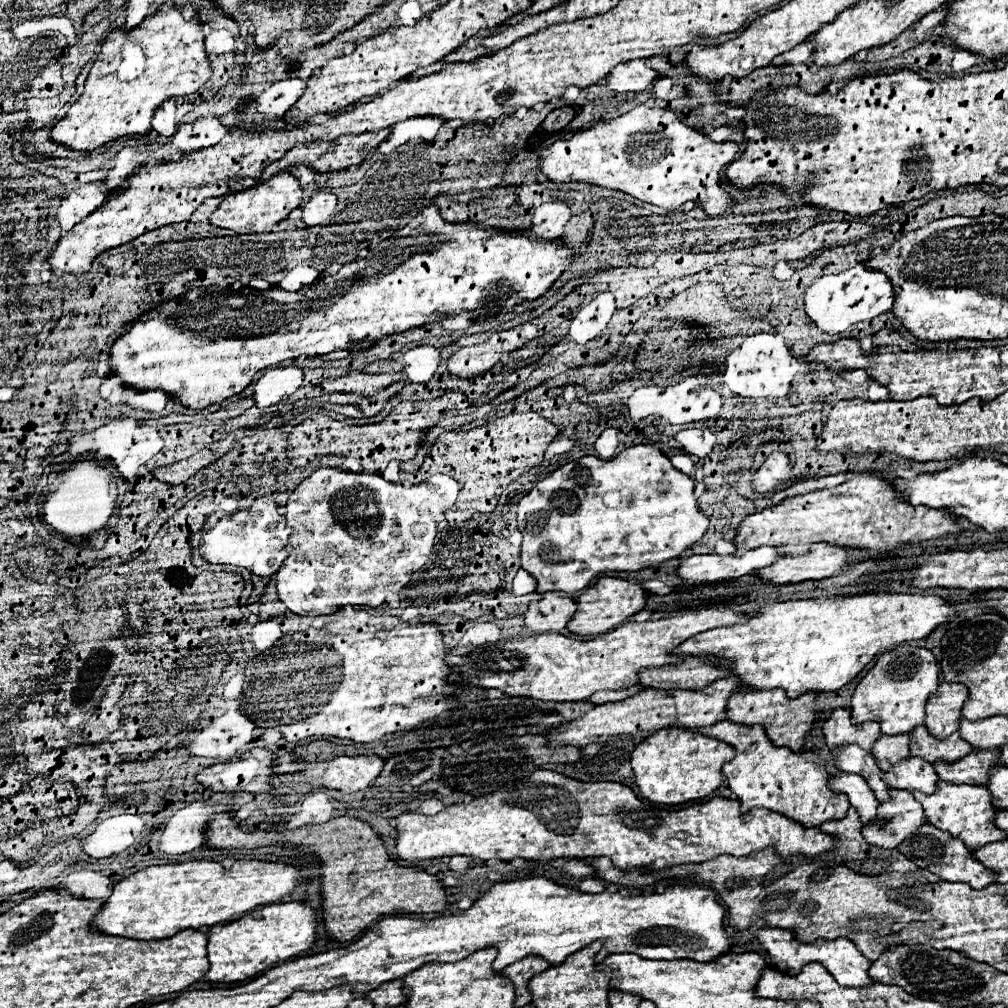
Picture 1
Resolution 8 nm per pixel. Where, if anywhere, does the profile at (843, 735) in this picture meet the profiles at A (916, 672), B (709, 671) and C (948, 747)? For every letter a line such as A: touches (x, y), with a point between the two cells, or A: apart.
A: touches (864, 721)
B: apart
C: apart

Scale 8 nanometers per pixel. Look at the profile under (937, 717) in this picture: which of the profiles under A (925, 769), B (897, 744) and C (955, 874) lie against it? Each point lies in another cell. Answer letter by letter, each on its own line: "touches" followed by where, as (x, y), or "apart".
A: apart
B: apart
C: apart

